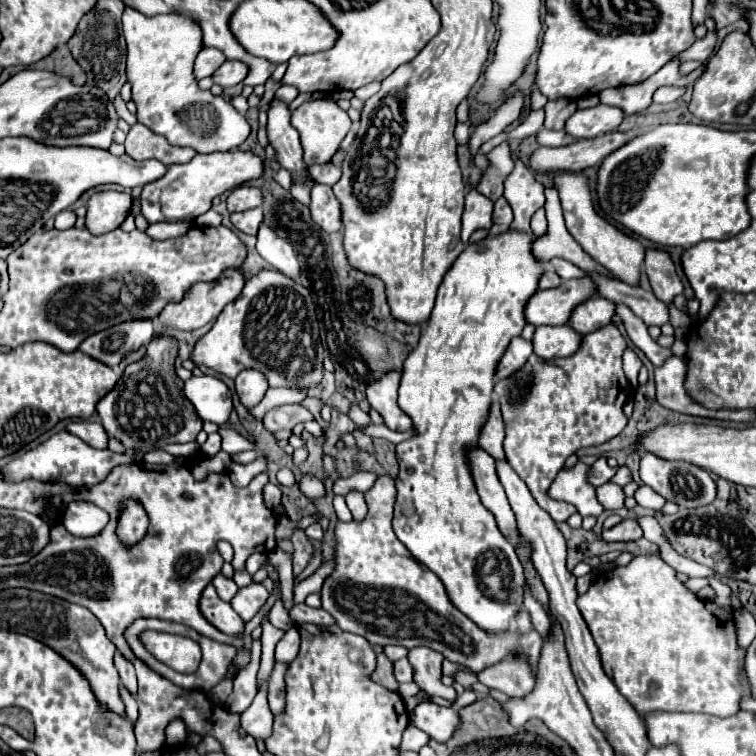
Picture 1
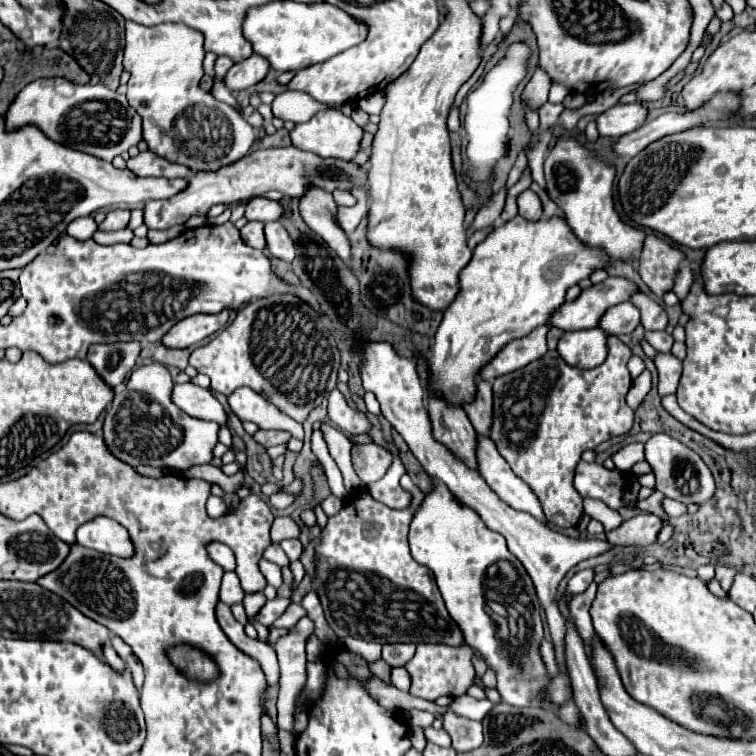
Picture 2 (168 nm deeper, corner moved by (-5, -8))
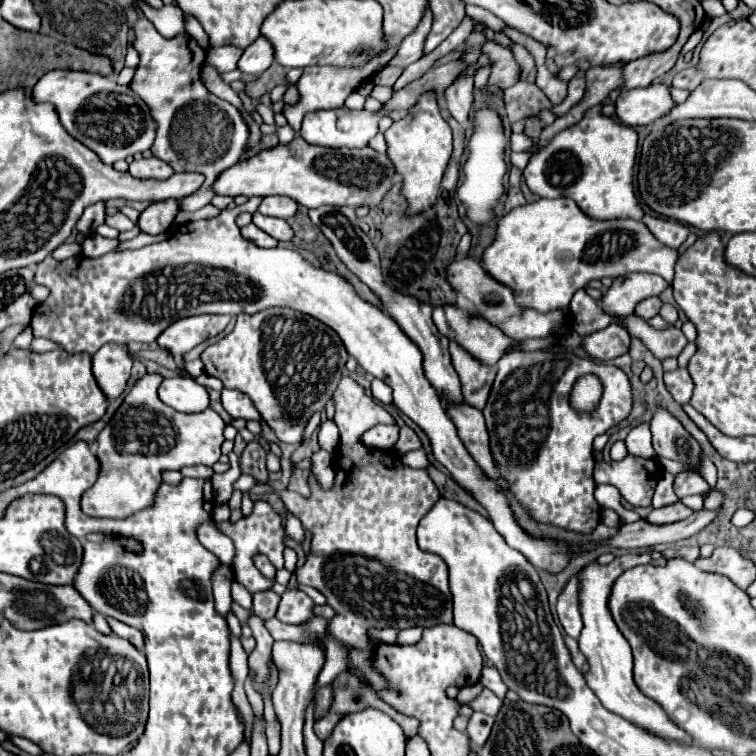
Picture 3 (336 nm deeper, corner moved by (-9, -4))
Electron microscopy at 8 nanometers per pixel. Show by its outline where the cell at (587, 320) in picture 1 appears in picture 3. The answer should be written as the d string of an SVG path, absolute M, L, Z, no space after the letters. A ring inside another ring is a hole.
M648 298L644 302L640 302L640 306L636 306L636 314L640 314L640 318L650 320L652 316L656 316L662 308L662 300L660 298Z

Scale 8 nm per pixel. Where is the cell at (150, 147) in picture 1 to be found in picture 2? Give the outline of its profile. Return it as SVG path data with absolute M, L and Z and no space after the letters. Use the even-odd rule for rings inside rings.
M144 150L138 156L128 160L128 170L132 170L136 176L148 176L148 174L156 174L156 176L164 176L164 178L186 178L190 168L176 164L176 162L168 162L166 158L154 154L152 150Z

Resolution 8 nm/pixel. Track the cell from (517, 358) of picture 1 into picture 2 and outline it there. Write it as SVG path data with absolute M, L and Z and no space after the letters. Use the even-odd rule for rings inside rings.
M538 326L536 330L532 330L532 334L508 342L508 346L504 346L504 350L500 350L500 354L488 366L484 366L484 370L480 372L482 380L492 384L496 378L520 370L526 364L542 358L548 350L546 348L548 330L550 326Z

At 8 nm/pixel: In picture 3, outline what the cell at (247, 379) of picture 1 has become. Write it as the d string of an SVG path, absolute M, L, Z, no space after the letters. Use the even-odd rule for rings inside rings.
M222 390L222 406L224 406L224 410L232 416L232 418L244 418L244 420L262 420L260 418L260 414L258 414L258 410L254 408L254 404L252 404L252 400L246 396L246 394L242 394L242 392L238 392L238 390Z

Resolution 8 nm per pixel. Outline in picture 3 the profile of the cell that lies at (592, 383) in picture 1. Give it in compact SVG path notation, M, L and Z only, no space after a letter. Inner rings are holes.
M510 352L498 360L498 374L486 402L484 418L490 434L490 450L498 466L500 476L508 482L510 492L528 510L530 518L542 524L552 524L572 532L590 534L602 520L602 508L594 498L594 454L592 442L598 434L616 426L630 414L632 392L628 376L612 364L596 364L588 358L578 358L574 354L562 352ZM580 374L598 374L604 384L604 394L600 406L592 414L580 414L570 408L570 390L580 378Z

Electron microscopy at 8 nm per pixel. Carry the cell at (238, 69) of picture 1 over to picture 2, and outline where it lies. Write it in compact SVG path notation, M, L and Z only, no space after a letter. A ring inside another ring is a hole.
M252 54L252 58L234 64L228 74L224 76L224 84L226 88L234 90L248 90L252 86L256 86L260 80L264 80L268 68L266 68L266 60L260 58L258 54Z

